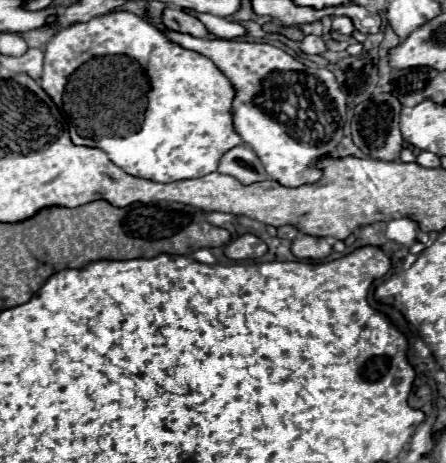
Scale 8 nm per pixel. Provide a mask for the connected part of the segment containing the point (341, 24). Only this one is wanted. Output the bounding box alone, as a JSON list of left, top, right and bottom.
[333,16,355,36]

